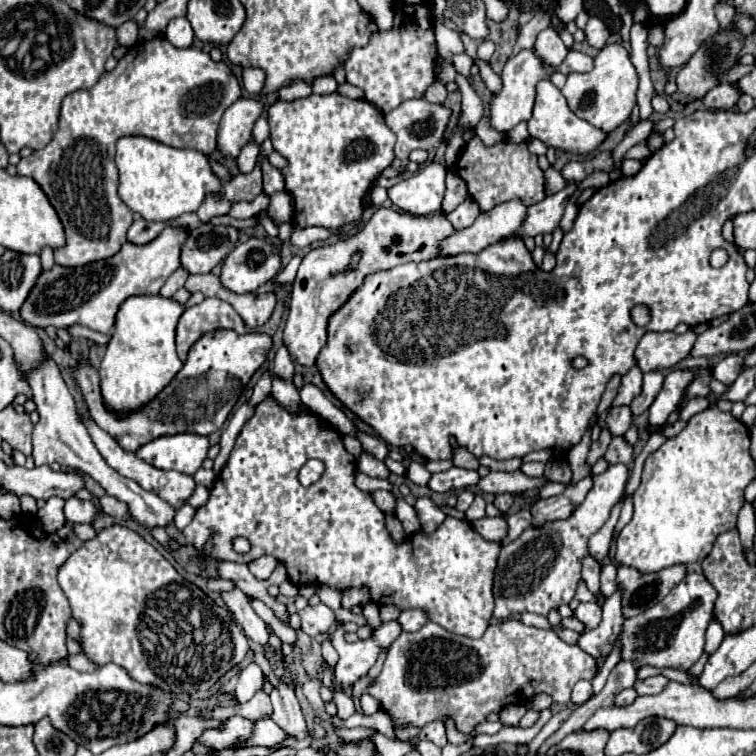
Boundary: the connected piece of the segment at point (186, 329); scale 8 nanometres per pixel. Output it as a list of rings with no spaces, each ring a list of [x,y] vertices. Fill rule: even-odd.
[[[204,298],[204,302],[186,308],[176,328],[176,348],[180,360],[186,360],[186,352],[200,336],[216,328],[232,328],[238,334],[246,334],[246,326],[238,312],[220,298]]]

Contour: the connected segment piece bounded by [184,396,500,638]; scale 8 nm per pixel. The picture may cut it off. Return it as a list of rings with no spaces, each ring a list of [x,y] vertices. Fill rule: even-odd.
[[[266,396],[238,434],[230,460],[220,472],[220,480],[216,478],[208,502],[196,510],[194,520],[186,526],[186,544],[202,550],[204,542],[212,538],[214,550],[210,556],[228,562],[248,564],[262,554],[272,554],[276,560],[286,564],[288,578],[296,586],[328,584],[336,590],[368,586],[372,602],[378,606],[394,604],[400,610],[422,608],[428,612],[432,622],[444,626],[446,630],[480,638],[494,612],[492,578],[500,544],[484,540],[468,522],[458,518],[444,520],[434,534],[426,535],[421,530],[407,537],[406,542],[394,544],[386,530],[384,512],[376,506],[368,492],[356,488],[354,478],[356,458],[344,448],[344,442],[340,442],[340,434],[334,428],[330,428],[320,416],[312,414],[304,404],[300,404],[298,412],[288,412],[274,396]],[[310,458],[322,460],[326,468],[316,484],[304,488],[298,482],[298,470]],[[234,538],[246,538],[250,542],[250,552],[234,552]]]

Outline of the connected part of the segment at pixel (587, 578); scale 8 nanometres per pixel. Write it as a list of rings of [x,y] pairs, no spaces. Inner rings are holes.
[[[586,556],[584,558],[584,566],[582,566],[582,580],[586,582],[588,590],[592,594],[598,596],[598,604],[602,606],[604,598],[602,598],[602,592],[600,592],[600,564],[592,558],[592,556]]]

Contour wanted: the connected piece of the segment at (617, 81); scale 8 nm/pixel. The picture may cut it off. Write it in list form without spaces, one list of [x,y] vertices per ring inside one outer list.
[[[622,42],[606,44],[594,58],[594,70],[584,74],[570,74],[566,86],[562,88],[570,110],[604,132],[612,132],[616,126],[630,118],[630,112],[636,104],[636,92],[638,72],[630,62],[630,54]]]

